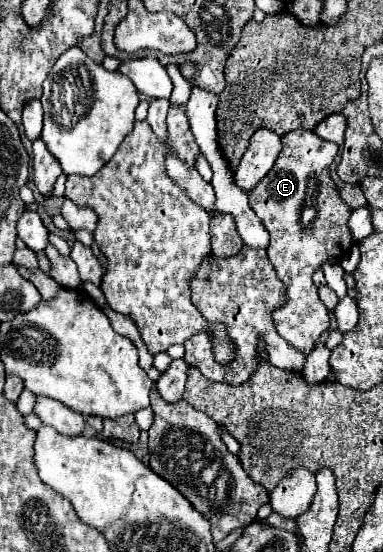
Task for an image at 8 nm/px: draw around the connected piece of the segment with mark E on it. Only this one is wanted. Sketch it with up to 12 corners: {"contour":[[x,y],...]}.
{"contour":[[283,135],[249,193],[287,287],[277,333],[309,355],[329,327],[311,275],[353,247],[337,149]]}

